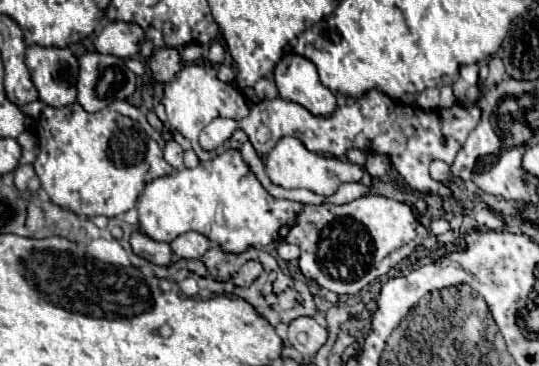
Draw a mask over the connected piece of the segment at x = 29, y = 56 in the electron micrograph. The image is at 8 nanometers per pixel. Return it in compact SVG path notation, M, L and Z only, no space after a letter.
M27 46L25 52L25 64L31 72L31 78L39 90L39 100L61 108L67 104L73 104L77 100L77 72L79 72L79 60L69 48L43 48L43 46Z

